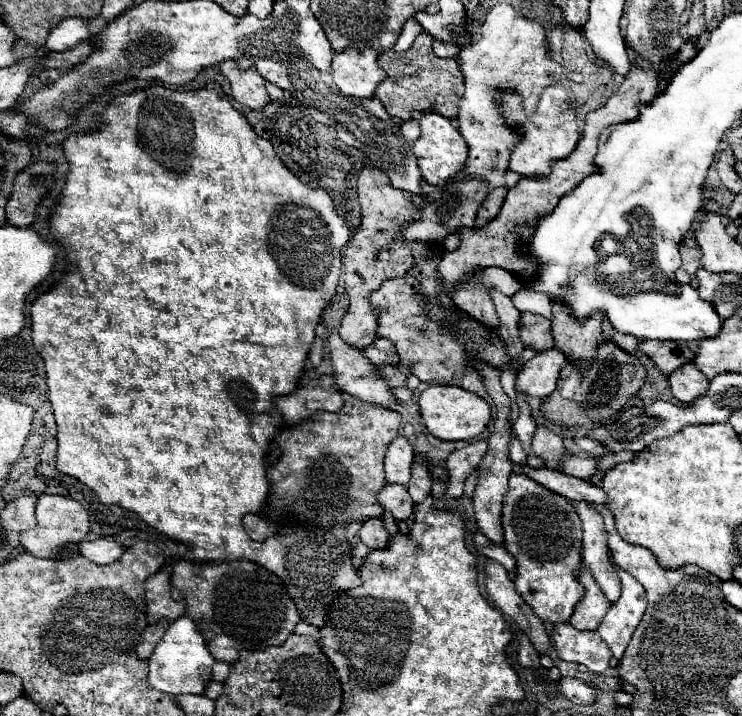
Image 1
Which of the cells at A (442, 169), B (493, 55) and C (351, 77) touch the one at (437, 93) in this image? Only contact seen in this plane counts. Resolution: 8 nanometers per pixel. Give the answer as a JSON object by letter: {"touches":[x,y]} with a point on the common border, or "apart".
{"A":{"touches":[439,113]},"B":{"touches":[463,89]},"C":{"touches":[383,70]}}

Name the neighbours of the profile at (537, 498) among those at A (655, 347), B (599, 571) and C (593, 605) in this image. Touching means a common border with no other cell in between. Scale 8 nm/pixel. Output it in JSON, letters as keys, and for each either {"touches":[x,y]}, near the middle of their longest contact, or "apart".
{"A":"apart","B":{"touches":[582,532]},"C":{"touches":[585,591]}}

